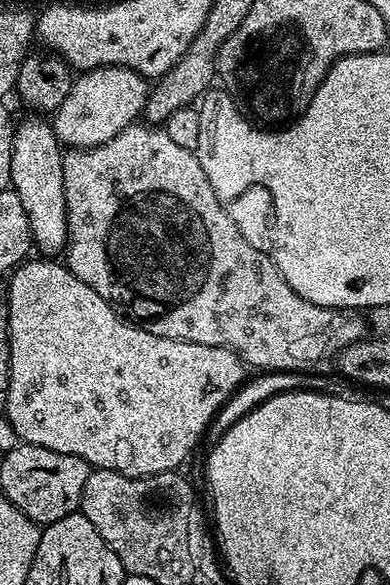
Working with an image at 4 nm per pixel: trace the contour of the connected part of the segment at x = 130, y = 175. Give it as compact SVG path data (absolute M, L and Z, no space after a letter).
M134 123L119 131L115 139L107 139L107 143L96 145L90 149L70 148L63 156L63 187L65 188L65 198L67 199L67 223L69 224L69 244L67 246L67 264L69 270L87 287L99 291L103 299L107 299L114 309L120 311L128 320L138 324L142 329L151 331L151 335L159 335L167 339L179 339L180 341L190 341L191 343L203 343L204 345L224 345L226 349L236 351L246 366L257 371L305 371L308 365L317 365L320 361L336 358L343 347L351 343L362 340L366 336L365 321L360 312L338 311L319 307L303 295L299 295L283 279L283 275L271 263L263 251L251 247L247 239L235 227L231 215L223 211L215 191L211 191L211 179L207 179L207 174L203 172L203 167L199 163L196 152L187 147L178 147L171 140L171 135L167 135L164 128L150 127L145 123Z

